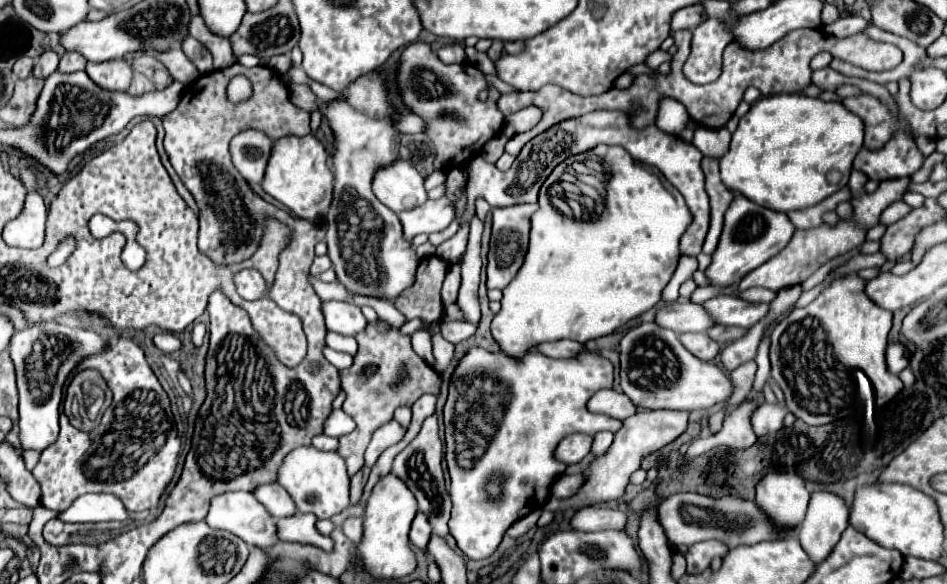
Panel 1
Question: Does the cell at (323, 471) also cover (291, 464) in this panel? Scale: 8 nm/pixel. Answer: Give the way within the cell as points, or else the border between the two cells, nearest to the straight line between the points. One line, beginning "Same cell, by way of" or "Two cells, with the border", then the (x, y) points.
Same cell, by way of (323, 470)

